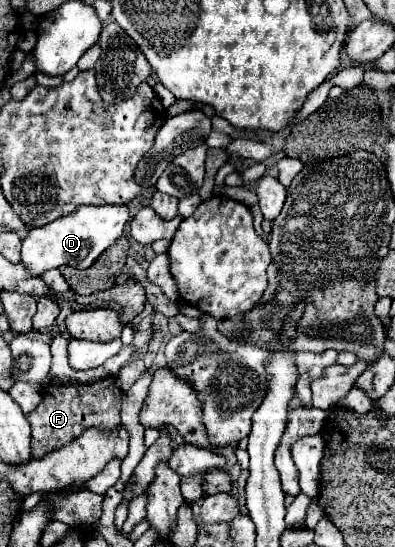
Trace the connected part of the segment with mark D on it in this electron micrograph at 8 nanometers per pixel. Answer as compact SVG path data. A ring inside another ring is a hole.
M126 205L78 207L74 215L60 217L40 229L30 229L28 235L22 239L22 263L26 263L32 273L44 273L62 265L88 269L98 259L98 255L122 235L128 221L130 211Z

